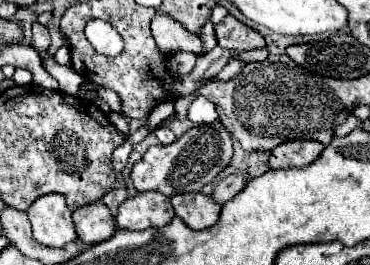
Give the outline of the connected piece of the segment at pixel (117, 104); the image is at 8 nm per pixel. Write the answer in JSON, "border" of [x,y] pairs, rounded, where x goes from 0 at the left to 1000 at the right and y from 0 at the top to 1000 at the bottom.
{"border":[[[276,328],[265,347],[265,366],[286,381],[300,415],[332,434],[327,381],[314,347],[305,347],[305,340],[300,336],[286,336]]]}

